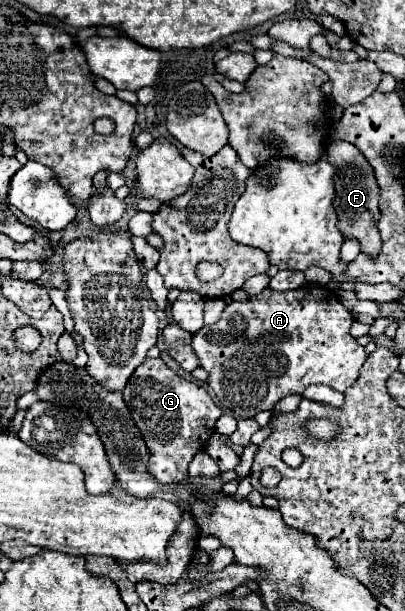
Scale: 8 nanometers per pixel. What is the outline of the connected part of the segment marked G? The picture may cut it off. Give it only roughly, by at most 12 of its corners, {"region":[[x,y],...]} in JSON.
{"region":[[157,357],[123,401],[147,445],[147,471],[185,481],[221,409]]}

